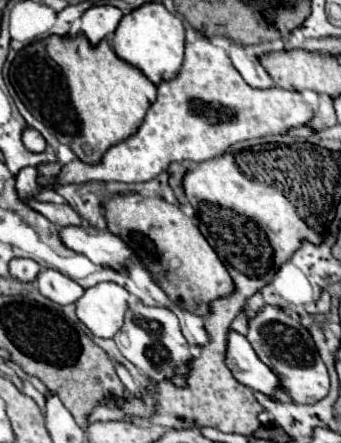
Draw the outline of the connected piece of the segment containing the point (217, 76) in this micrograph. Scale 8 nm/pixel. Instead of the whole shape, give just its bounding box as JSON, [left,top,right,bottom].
[55,34,313,186]

